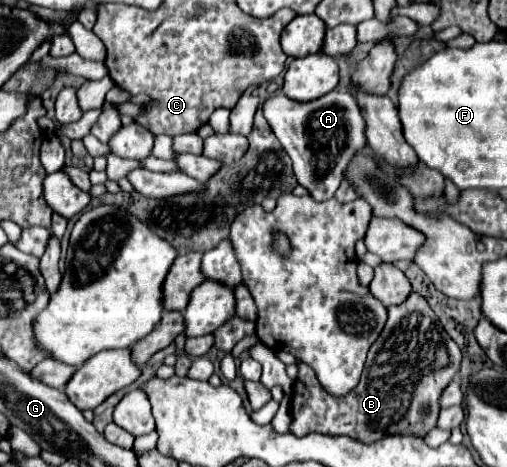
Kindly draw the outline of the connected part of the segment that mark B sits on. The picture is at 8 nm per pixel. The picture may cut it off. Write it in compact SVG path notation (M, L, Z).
M411 291L403 303L389 307L387 325L371 345L361 381L349 395L335 397L327 393L315 371L299 363L291 399L291 433L299 437L307 433L347 435L363 443L373 443L387 435L425 437L437 425L441 393L459 369L461 351L457 343L447 335L427 299Z

